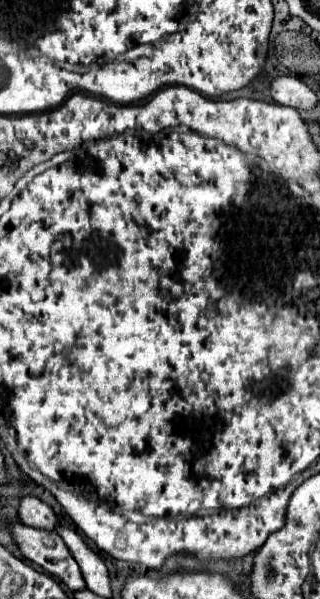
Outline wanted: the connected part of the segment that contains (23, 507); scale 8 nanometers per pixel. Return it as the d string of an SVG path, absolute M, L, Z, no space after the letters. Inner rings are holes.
M23 496L17 504L17 512L21 522L27 526L47 528L47 530L53 530L57 526L55 512L35 496Z

